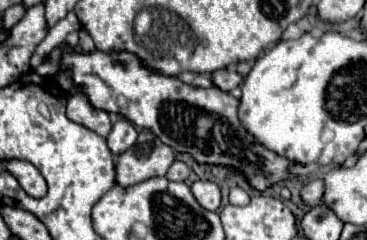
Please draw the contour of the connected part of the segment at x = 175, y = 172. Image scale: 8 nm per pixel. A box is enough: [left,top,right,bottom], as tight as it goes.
[166,161,190,181]

